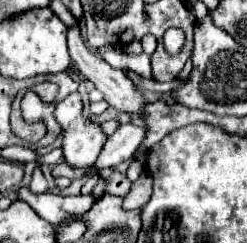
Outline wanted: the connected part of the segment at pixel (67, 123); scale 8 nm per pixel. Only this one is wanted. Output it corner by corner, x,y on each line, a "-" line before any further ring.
73,92
55,108
55,120
63,134
63,154
71,166
93,166
107,136
101,124
93,124
83,116
80,94

